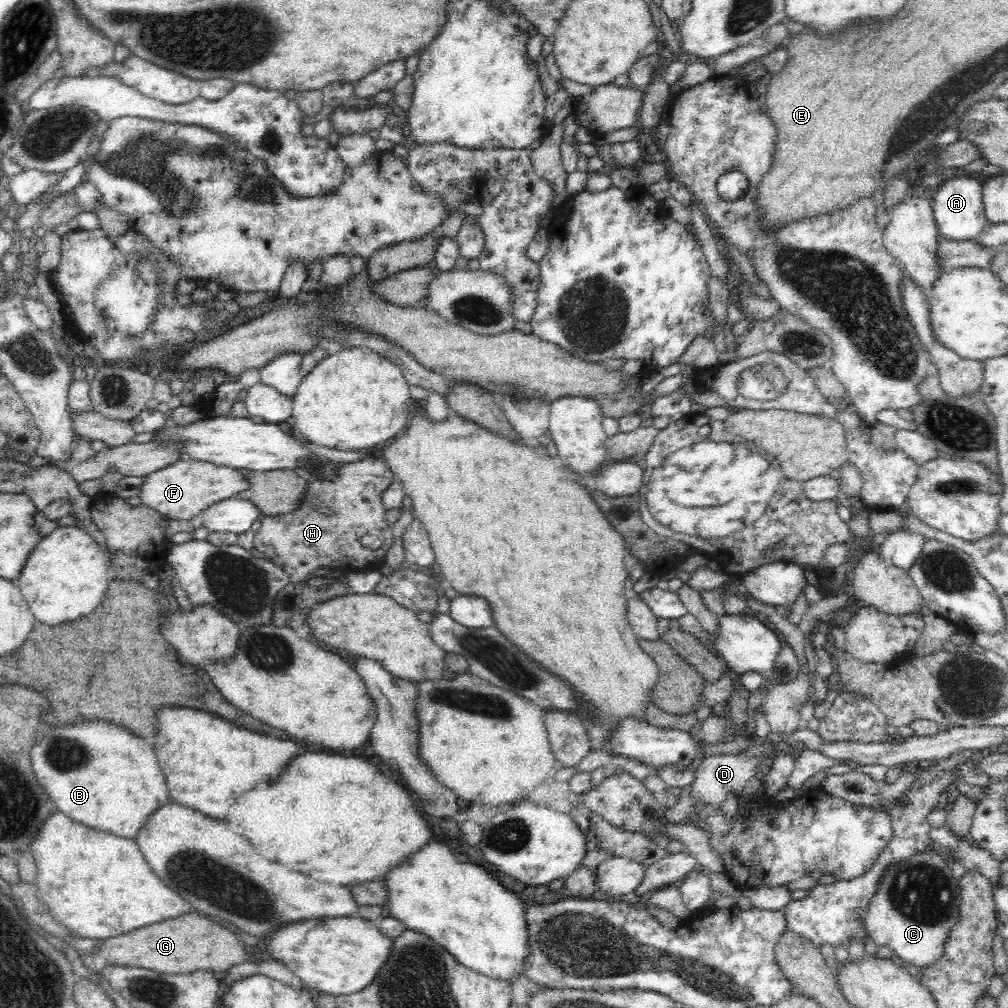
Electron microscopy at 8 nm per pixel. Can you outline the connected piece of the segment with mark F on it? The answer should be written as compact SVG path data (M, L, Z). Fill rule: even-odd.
M180 458L160 470L144 476L144 482L138 490L138 497L144 507L155 510L168 520L196 520L206 506L212 506L220 500L232 498L248 488L248 481L238 469L218 466L210 462L182 460Z

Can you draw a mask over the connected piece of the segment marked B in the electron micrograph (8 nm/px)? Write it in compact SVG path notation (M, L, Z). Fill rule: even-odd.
M94 720L94 722L80 721L75 725L62 727L53 725L47 731L44 742L32 748L30 758L40 784L46 788L46 792L54 800L58 811L91 829L134 839L156 810L172 802L164 773L160 770L161 766L158 764L152 744L108 722Z

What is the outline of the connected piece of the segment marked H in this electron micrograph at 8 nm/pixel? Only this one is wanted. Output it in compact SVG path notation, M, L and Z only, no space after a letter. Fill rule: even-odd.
M366 454L366 457L353 462L338 462L336 464L336 474L334 478L323 478L311 474L311 470L304 468L304 472L310 473L310 478L306 480L306 490L296 506L289 514L269 515L262 518L262 526L256 532L253 541L253 548L266 558L272 561L276 566L286 571L289 577L289 583L296 586L309 586L310 580L314 578L313 574L322 568L329 570L344 568L342 562L346 562L346 568L352 564L352 570L356 568L372 568L378 570L380 564L385 559L388 550L396 544L393 528L385 520L387 509L380 500L382 492L390 486L393 480L392 471L389 466L379 457L378 454ZM364 535L372 535L382 541L382 547L378 550L369 550L362 546L361 538Z

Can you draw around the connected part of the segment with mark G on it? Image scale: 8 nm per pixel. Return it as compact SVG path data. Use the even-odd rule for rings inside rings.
M184 914L164 924L154 924L114 938L107 938L99 948L106 965L136 966L153 970L162 974L190 974L192 970L208 970L208 972L224 972L236 964L248 960L248 952L244 944L236 938L234 932L222 928L220 924L200 916L200 914Z

